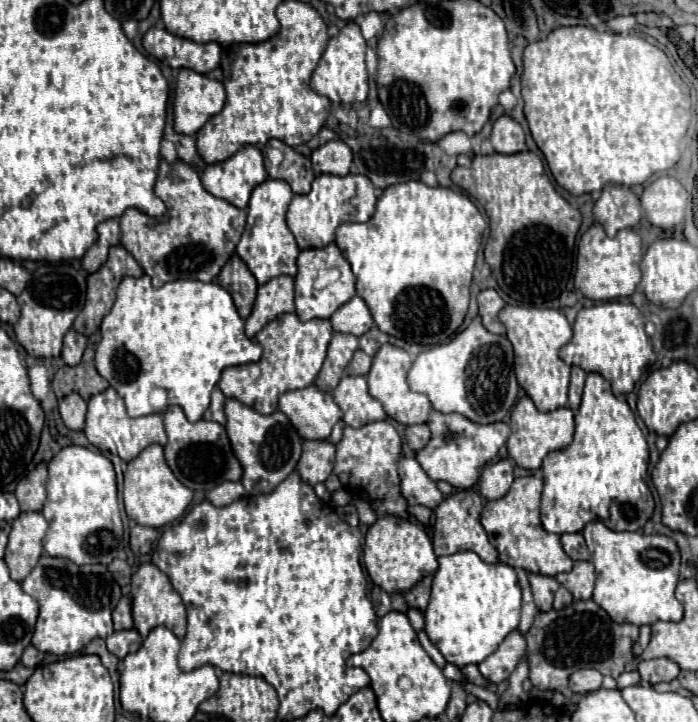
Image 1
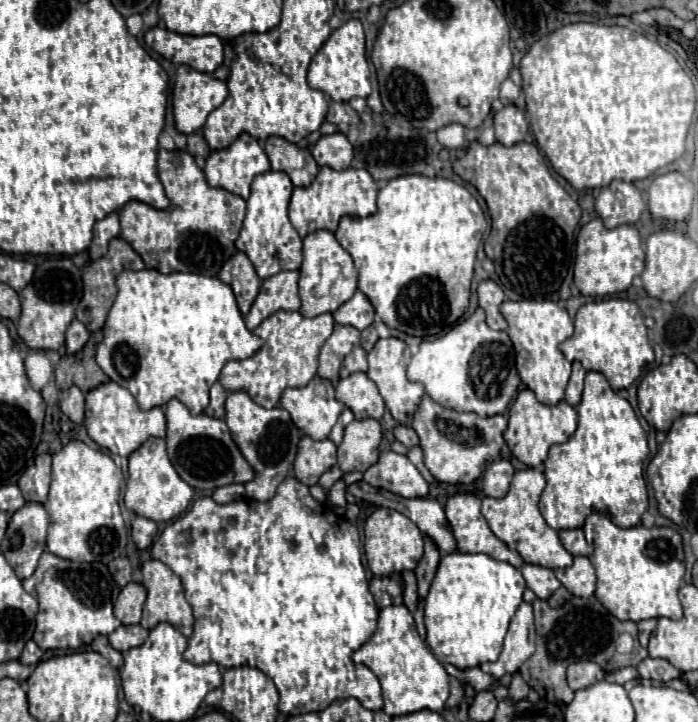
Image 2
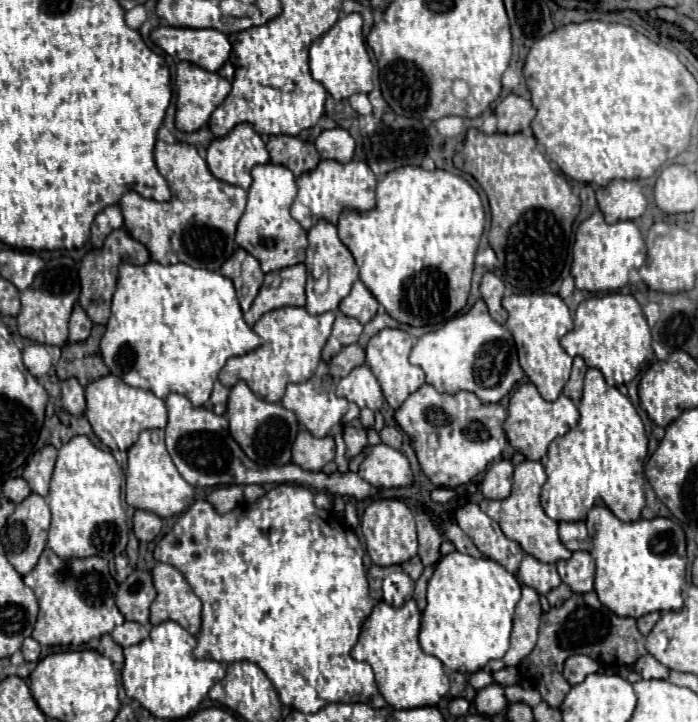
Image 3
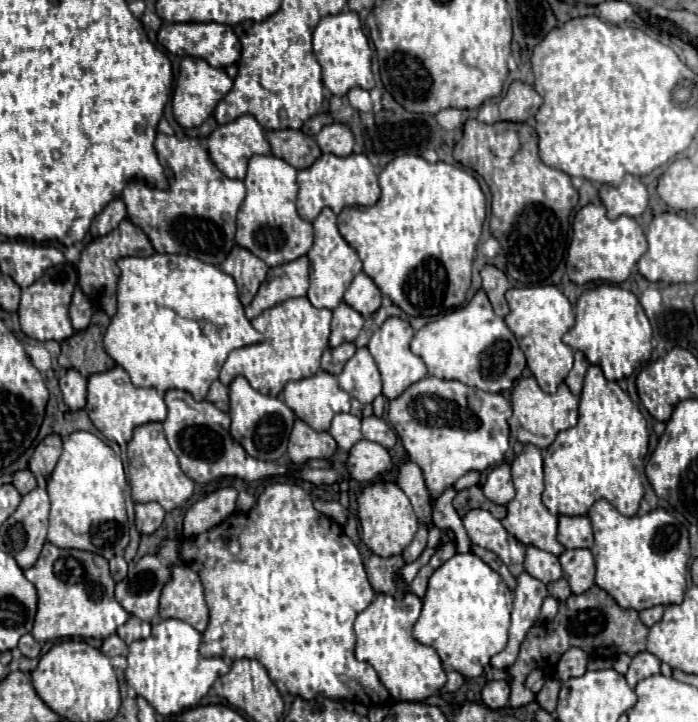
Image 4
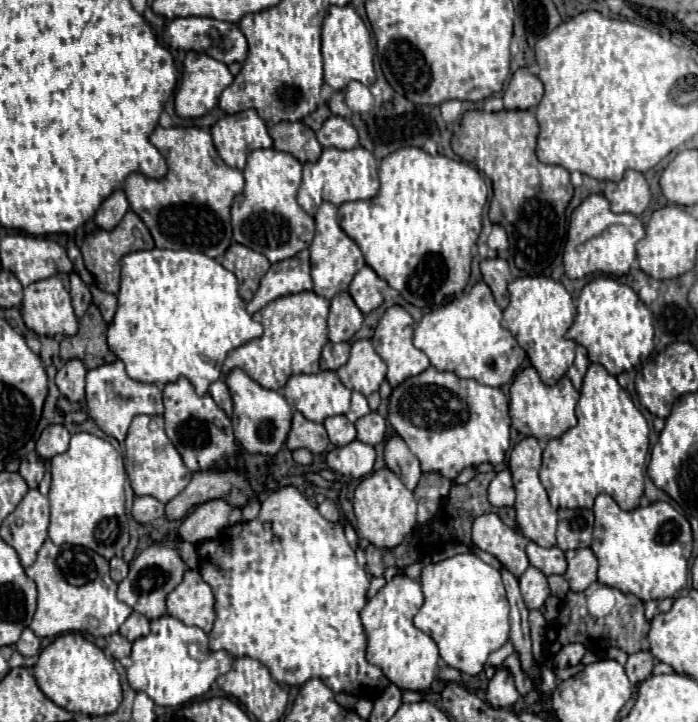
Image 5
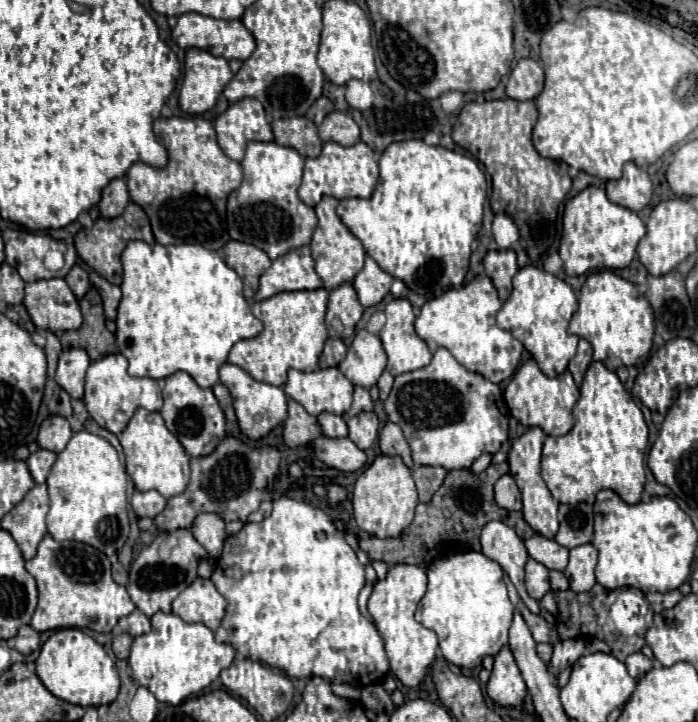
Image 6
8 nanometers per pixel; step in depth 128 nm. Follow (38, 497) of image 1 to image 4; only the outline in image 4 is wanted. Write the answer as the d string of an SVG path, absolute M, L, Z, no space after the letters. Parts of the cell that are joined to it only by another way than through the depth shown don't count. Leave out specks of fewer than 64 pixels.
M58 434L46 436L34 450L28 468L32 468L32 472L36 474L40 488L46 488L46 474L54 470L60 454L62 454L62 438Z

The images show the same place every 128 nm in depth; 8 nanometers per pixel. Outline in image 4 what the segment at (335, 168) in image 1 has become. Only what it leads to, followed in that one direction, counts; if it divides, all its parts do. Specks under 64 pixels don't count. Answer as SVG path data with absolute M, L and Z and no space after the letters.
M334 122L320 130L320 134L316 136L316 142L322 152L332 152L336 156L350 156L354 146L354 136L346 124Z

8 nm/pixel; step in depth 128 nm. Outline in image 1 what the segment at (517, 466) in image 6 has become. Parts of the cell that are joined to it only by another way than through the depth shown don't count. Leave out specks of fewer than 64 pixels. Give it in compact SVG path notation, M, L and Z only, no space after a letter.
M522 476L512 482L512 488L506 496L486 502L482 510L482 526L488 532L488 538L500 552L500 562L506 562L514 568L524 568L526 572L556 576L572 568L572 560L566 556L560 544L558 534L550 534L542 528L540 522L540 494L542 480L536 476Z

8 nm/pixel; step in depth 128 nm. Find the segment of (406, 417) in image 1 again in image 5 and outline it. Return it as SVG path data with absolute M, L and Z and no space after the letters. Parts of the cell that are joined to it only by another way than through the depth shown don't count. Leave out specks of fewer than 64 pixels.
M390 306L384 312L384 316L380 318L380 322L376 326L376 332L372 336L372 344L374 344L376 352L378 352L378 356L388 366L386 378L392 384L392 388L396 388L398 384L402 384L408 376L418 376L420 372L424 372L430 366L428 356L412 344L412 332L414 332L414 320L412 320L412 316L402 306Z

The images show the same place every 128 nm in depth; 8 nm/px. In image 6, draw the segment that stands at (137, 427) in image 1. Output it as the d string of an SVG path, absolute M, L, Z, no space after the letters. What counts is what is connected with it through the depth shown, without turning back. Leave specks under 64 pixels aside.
M108 354L96 362L92 362L86 370L86 388L84 388L84 404L90 416L112 434L120 434L128 420L132 418L136 408L160 410L162 408L162 390L158 380L154 378L134 378L128 374L128 360L122 354Z

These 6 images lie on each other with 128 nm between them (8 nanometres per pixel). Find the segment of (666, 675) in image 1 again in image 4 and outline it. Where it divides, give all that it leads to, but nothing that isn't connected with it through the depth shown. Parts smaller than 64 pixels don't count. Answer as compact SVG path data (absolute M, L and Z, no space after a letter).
M638 652L632 658L632 664L626 672L626 682L634 690L640 680L654 676L654 674L660 674L660 660L656 656L652 656L650 652Z

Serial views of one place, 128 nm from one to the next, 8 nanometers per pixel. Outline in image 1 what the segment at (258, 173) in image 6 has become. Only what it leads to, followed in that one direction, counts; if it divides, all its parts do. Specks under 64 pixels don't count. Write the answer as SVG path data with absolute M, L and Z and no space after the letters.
M266 178L262 184L258 184L252 190L250 204L248 204L248 220L246 228L242 232L242 238L236 246L236 254L248 264L250 272L258 280L258 284L266 284L268 280L288 274L296 274L296 256L298 256L298 244L294 234L290 232L286 224L286 210L290 206L294 192L288 188L284 180L272 180Z

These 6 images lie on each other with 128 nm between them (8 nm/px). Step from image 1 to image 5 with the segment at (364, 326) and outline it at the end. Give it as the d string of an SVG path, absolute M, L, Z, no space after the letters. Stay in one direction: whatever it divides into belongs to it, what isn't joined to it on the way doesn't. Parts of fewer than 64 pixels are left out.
M364 266L352 280L348 292L354 298L356 306L364 312L370 314L384 302L384 294L388 292L388 282L382 280L370 266Z

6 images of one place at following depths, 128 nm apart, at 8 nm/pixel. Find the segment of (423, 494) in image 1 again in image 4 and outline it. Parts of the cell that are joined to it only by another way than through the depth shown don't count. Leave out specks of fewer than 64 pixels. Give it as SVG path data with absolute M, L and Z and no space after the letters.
M360 440L356 446L350 448L344 466L348 474L358 482L372 482L378 474L386 472L390 464L392 460L384 446L370 440Z

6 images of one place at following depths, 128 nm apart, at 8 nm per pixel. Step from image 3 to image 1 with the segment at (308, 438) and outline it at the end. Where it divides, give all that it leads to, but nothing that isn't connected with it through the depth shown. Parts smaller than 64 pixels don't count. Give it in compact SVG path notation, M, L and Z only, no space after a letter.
M304 440L304 452L298 460L298 474L302 482L316 486L318 482L324 482L334 468L336 448L328 440Z

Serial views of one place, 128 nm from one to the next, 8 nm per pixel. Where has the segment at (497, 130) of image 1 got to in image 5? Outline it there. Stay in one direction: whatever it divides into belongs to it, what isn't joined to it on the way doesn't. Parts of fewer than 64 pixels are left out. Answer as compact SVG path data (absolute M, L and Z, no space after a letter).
M518 68L504 92L504 108L508 110L532 110L538 106L544 94L544 84L538 76L526 68Z

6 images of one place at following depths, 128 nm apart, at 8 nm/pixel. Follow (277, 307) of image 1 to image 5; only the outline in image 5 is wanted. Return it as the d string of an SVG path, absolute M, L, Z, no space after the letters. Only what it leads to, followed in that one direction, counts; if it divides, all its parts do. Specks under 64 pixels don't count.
M302 250L296 256L270 266L270 270L260 280L260 288L256 290L254 298L246 304L246 310L254 314L262 306L266 306L268 302L280 296L306 292L306 290L312 290L312 278L310 278L308 250Z

